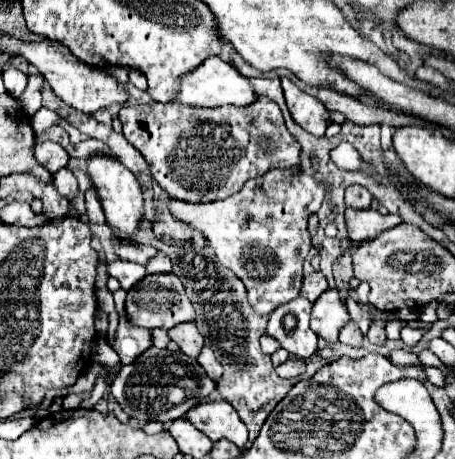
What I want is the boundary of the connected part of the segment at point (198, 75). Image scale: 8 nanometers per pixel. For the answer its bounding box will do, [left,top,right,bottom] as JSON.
[173,56,257,108]

